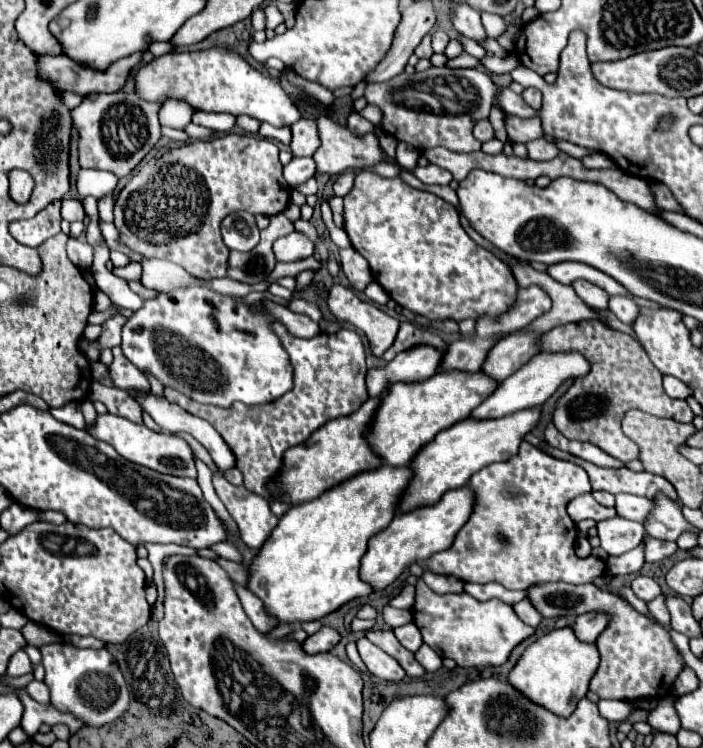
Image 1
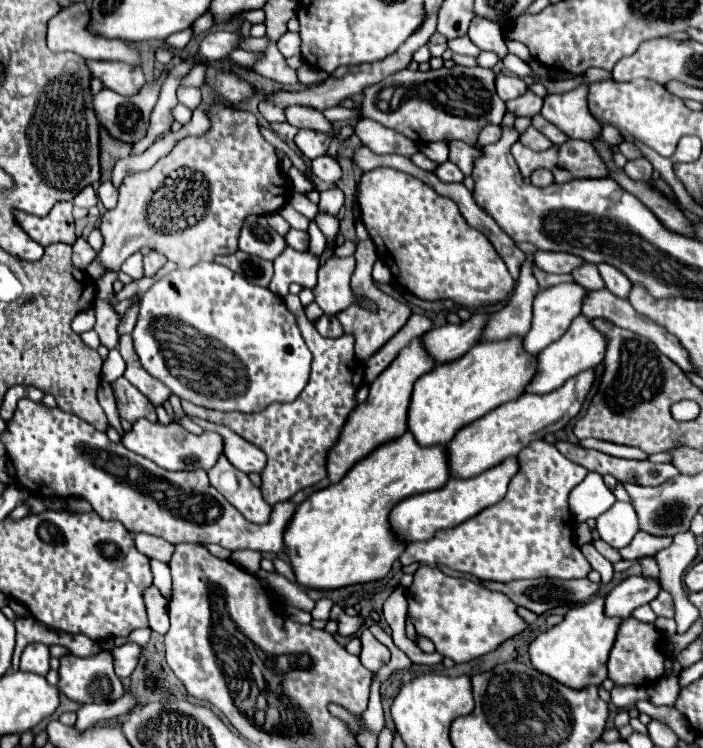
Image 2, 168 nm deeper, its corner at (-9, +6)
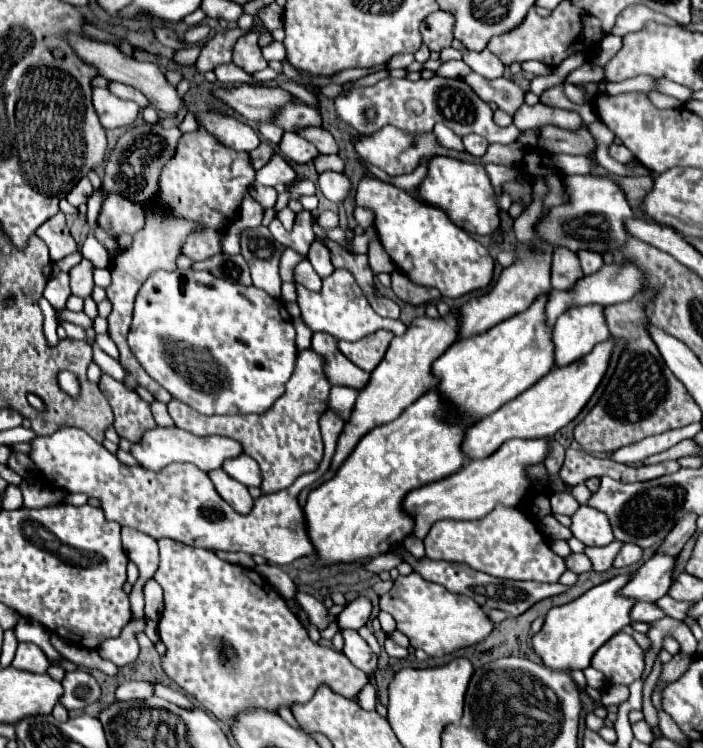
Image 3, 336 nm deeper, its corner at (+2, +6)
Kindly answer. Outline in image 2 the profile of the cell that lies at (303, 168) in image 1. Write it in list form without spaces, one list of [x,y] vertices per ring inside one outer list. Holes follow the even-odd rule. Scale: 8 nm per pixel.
[[[319,156],[319,160],[313,160],[311,168],[313,168],[313,174],[319,176],[327,184],[337,184],[343,176],[341,166],[335,160],[327,158],[327,156]]]

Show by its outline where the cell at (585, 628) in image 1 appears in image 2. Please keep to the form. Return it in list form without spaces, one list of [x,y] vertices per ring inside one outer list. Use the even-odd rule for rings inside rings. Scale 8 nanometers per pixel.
[[[629,576],[607,594],[605,612],[607,616],[627,618],[635,608],[655,600],[659,590],[661,590],[659,580],[645,576]]]

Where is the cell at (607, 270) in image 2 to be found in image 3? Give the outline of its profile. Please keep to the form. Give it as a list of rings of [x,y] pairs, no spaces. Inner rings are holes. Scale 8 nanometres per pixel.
[[[582,250],[582,252],[578,252],[578,258],[580,258],[580,264],[582,264],[582,270],[584,270],[584,274],[598,272],[598,270],[604,266],[604,260],[602,260],[602,256],[600,256],[600,254],[596,254],[596,252]]]

